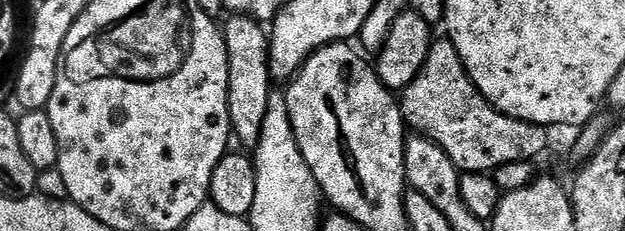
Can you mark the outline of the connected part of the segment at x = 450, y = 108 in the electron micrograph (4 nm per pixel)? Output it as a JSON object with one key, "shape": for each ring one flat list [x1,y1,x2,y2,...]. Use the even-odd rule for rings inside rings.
{"shape":[[447,37,433,42,430,53,426,53,426,65,422,65,418,77,402,92,399,105,405,124,415,134,434,141,461,173,495,173,502,165,510,165,510,161,532,163,548,151,545,128,537,123,518,121,494,109,494,105,478,93,462,65,462,57,458,57,458,49,454,49]]}

